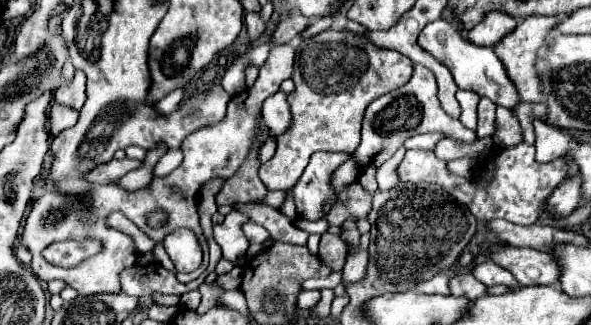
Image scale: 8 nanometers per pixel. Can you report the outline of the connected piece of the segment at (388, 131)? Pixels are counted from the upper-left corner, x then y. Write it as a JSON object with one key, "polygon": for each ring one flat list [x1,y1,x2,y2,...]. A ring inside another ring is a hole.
{"polygon":[[414,65,414,75,404,87,392,93,386,93,384,97,378,97,376,101,370,103,364,115,364,123,362,123,362,143,358,145,352,157,362,167,382,165,386,159,394,155,394,151,402,147,402,143,408,137,418,135,418,133,432,133,432,131,440,131,446,137,466,141,466,143,472,143,476,139,474,131,462,131,462,123,446,115,444,109,440,107,434,73,430,73,430,69,422,65]]}

